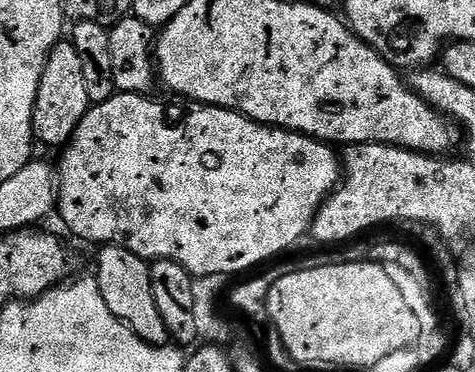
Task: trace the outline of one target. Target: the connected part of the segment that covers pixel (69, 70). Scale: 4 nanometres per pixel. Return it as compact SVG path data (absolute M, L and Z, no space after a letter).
M61 39L48 56L48 62L42 75L42 83L38 87L38 99L34 103L34 119L32 120L33 138L50 147L67 146L78 123L82 123L82 119L92 104L90 95L86 95L82 55L78 55L76 46L72 44L71 40Z

